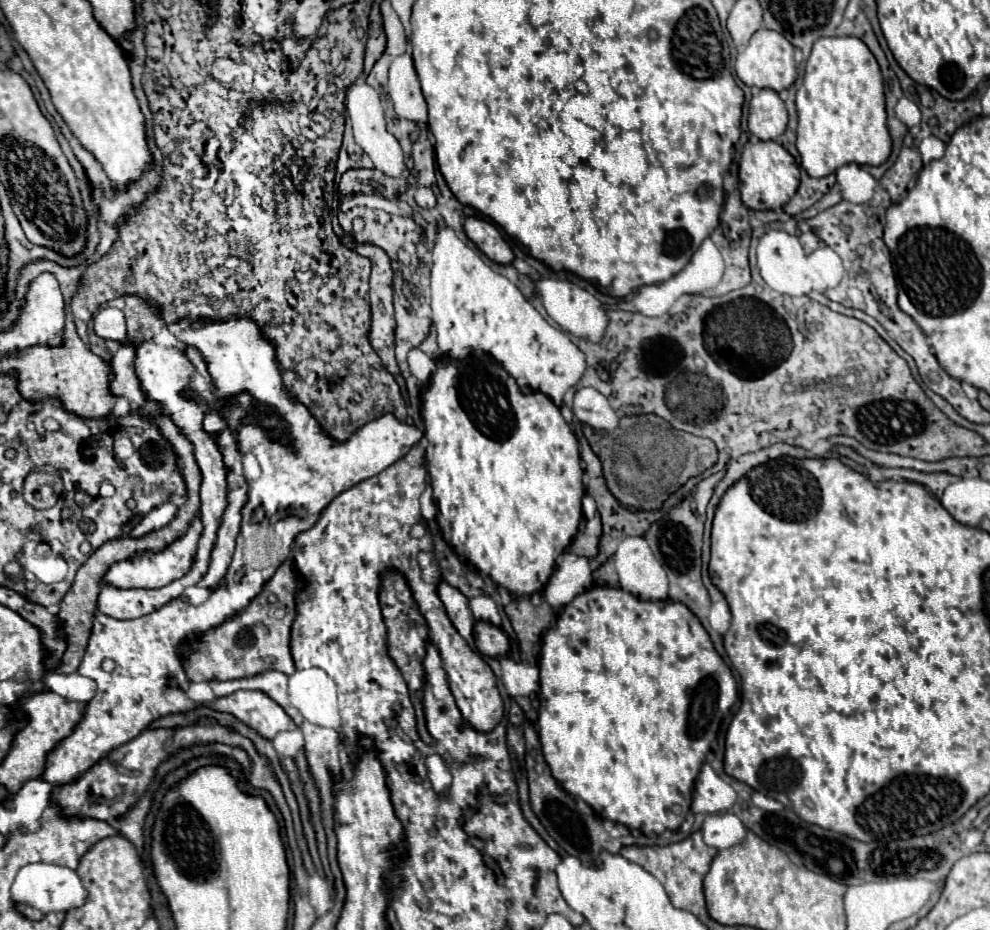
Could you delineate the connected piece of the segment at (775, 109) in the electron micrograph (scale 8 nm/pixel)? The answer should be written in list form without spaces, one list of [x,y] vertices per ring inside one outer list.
[[[760,89],[752,97],[748,109],[750,133],[756,135],[760,141],[774,141],[784,133],[786,123],[788,113],[782,99],[770,89]]]

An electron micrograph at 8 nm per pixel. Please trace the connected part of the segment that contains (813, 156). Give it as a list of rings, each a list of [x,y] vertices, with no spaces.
[[[822,37],[814,43],[804,83],[796,93],[796,109],[796,147],[810,177],[826,177],[846,163],[882,165],[892,151],[886,129],[882,73],[870,49],[856,37]]]

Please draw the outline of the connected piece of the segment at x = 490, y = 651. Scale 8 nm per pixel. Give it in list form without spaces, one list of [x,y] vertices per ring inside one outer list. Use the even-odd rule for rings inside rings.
[[[476,621],[476,625],[474,625],[474,639],[476,639],[476,647],[478,647],[478,651],[482,655],[500,657],[500,655],[506,655],[506,651],[508,651],[506,635],[492,623]]]

